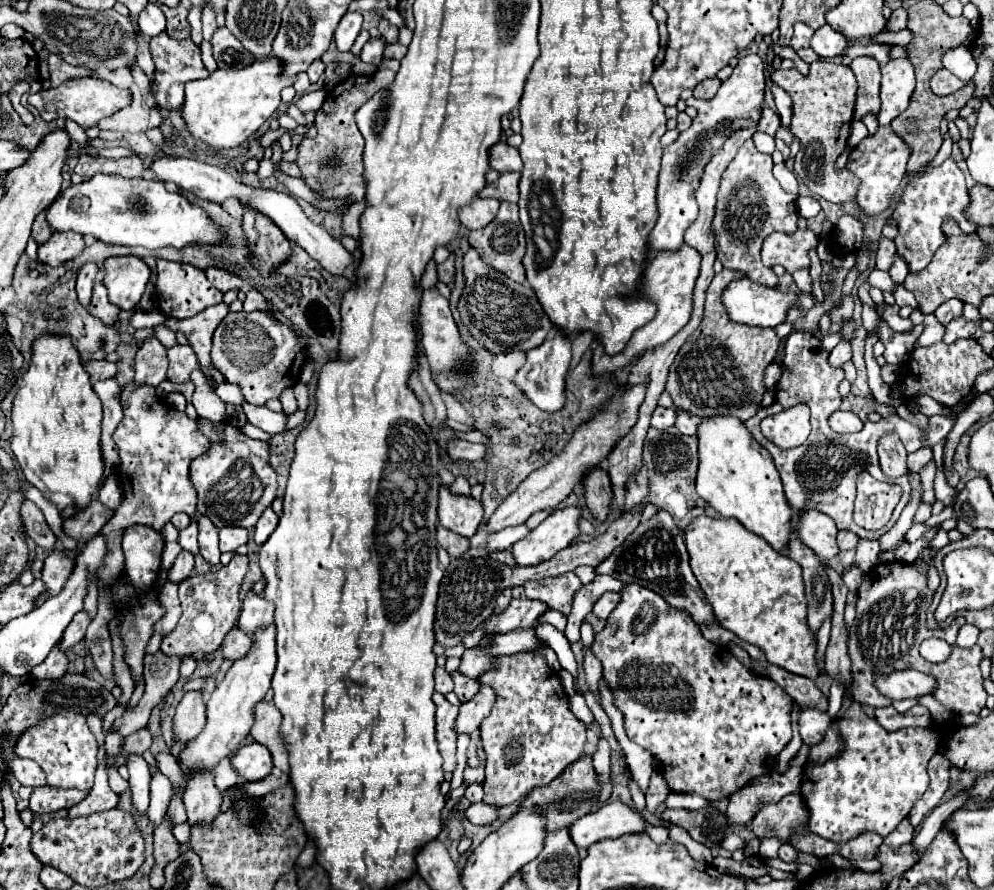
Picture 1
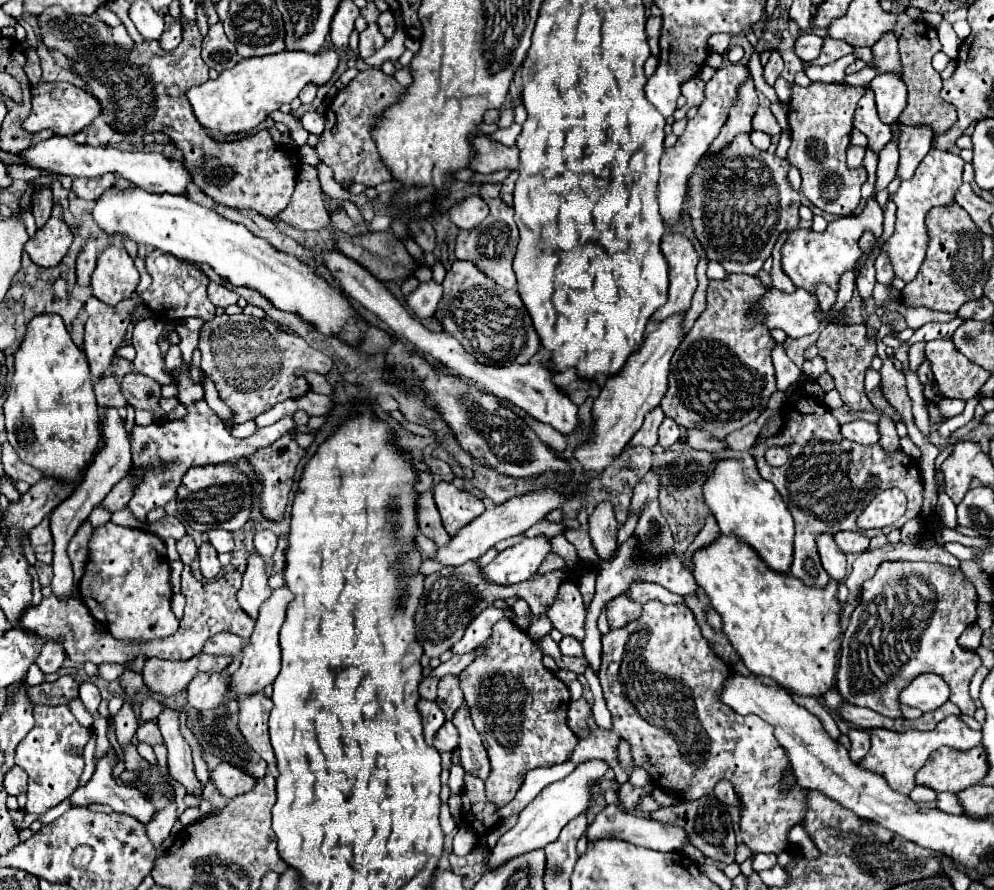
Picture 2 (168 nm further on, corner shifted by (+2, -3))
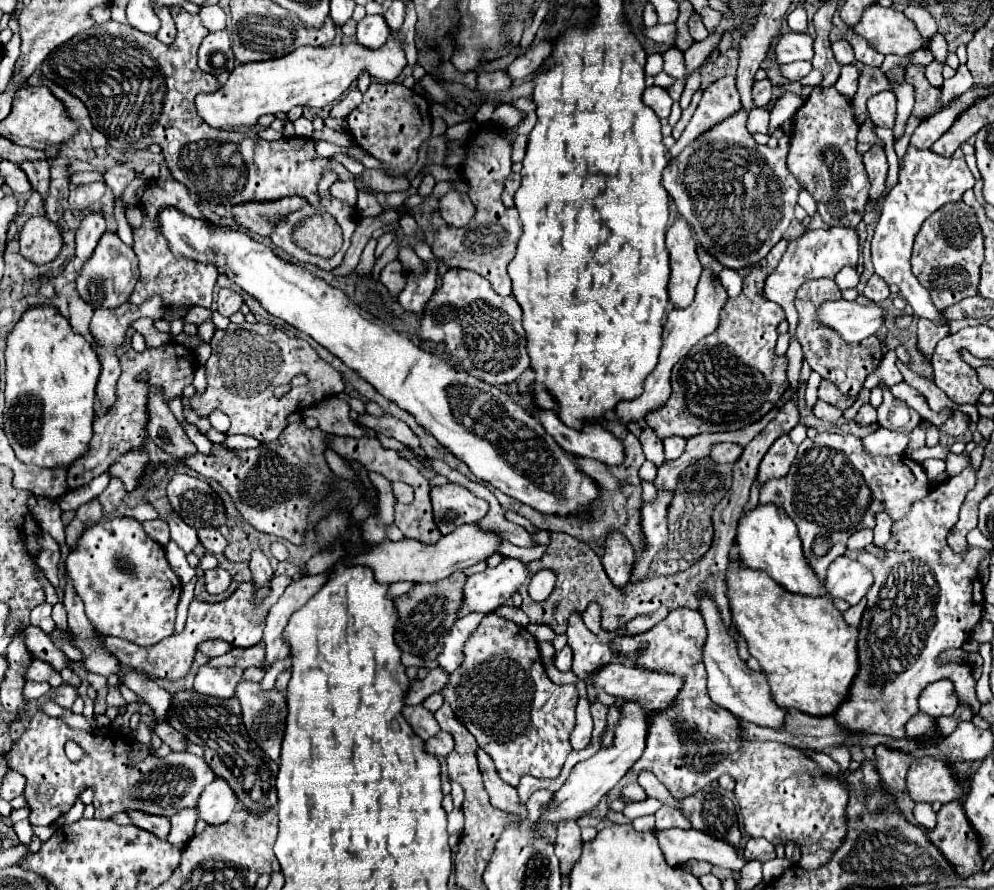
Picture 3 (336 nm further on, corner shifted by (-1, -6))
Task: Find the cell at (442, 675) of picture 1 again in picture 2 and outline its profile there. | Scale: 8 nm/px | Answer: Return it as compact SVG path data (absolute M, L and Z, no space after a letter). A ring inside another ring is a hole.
M425 677L425 679L421 681L421 685L419 685L421 697L435 701L435 699L437 699L437 683L439 683L437 677Z

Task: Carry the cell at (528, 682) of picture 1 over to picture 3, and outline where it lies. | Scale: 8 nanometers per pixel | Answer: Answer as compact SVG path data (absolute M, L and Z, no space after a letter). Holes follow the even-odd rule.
M494 612L486 614L476 632L472 632L466 640L464 662L454 674L450 674L446 686L442 688L442 696L450 704L454 716L476 738L478 746L494 760L496 772L506 784L516 788L520 778L526 774L536 778L558 778L566 756L572 752L570 734L576 724L574 710L578 704L578 690L574 684L556 686L548 680L538 642L526 628L500 618Z

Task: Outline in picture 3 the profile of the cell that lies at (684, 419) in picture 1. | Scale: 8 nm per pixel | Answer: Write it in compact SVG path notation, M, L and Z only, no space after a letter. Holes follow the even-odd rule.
M722 442L722 444L716 444L712 448L710 458L714 462L718 462L718 464L728 464L728 462L736 462L740 454L742 454L742 446L730 444L730 442Z

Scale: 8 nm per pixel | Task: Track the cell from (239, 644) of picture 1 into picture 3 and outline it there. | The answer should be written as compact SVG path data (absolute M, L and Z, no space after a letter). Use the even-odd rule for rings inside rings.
M206 640L206 642L202 642L202 644L198 646L198 650L200 650L202 654L206 654L208 658L214 658L214 656L226 654L228 650L232 650L232 646L226 644L226 642L222 642L222 640Z

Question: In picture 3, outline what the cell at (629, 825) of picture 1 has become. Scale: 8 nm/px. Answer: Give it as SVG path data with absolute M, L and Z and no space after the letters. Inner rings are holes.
M662 830L656 832L660 840L660 848L664 852L666 862L672 866L678 866L688 860L706 860L712 866L728 868L728 870L742 870L746 864L744 854L732 846L726 844L726 840L714 840L712 836L706 836L698 830Z

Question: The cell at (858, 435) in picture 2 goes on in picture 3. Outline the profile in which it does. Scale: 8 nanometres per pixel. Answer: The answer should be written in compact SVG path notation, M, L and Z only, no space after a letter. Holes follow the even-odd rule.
M880 428L868 434L866 438L862 438L862 442L870 454L892 456L892 454L904 454L910 444L910 438L904 432L892 432L892 430Z

